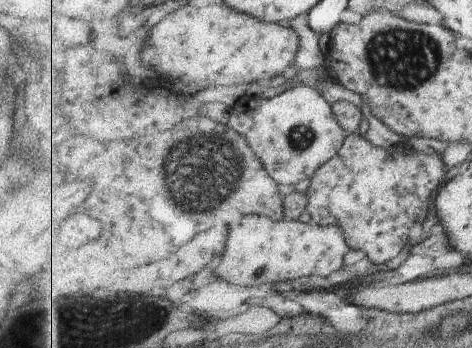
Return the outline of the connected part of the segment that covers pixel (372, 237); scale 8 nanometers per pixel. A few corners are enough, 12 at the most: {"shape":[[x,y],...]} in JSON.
{"shape":[[350,134],[307,211],[380,265],[427,220],[443,155]]}

